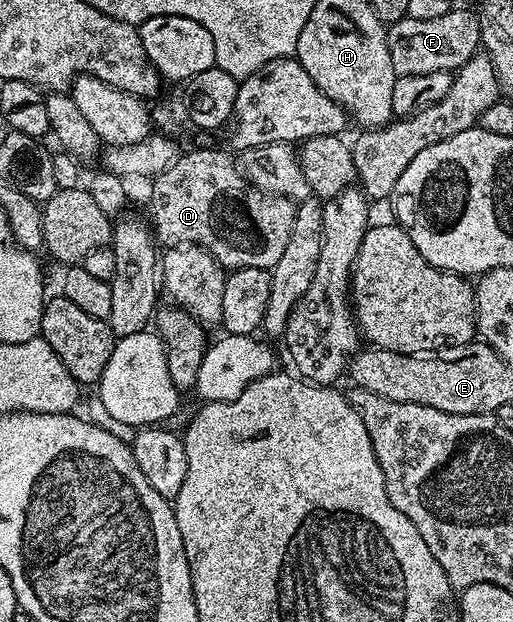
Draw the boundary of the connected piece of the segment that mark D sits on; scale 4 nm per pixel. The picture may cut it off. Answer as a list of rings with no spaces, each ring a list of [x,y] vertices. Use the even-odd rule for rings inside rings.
[[[219,149],[184,152],[173,167],[153,178],[150,182],[149,221],[153,226],[154,240],[163,247],[199,245],[213,254],[227,271],[241,267],[269,271],[277,259],[281,259],[289,243],[296,202],[281,195],[261,192],[243,176],[236,158],[227,153]]]

